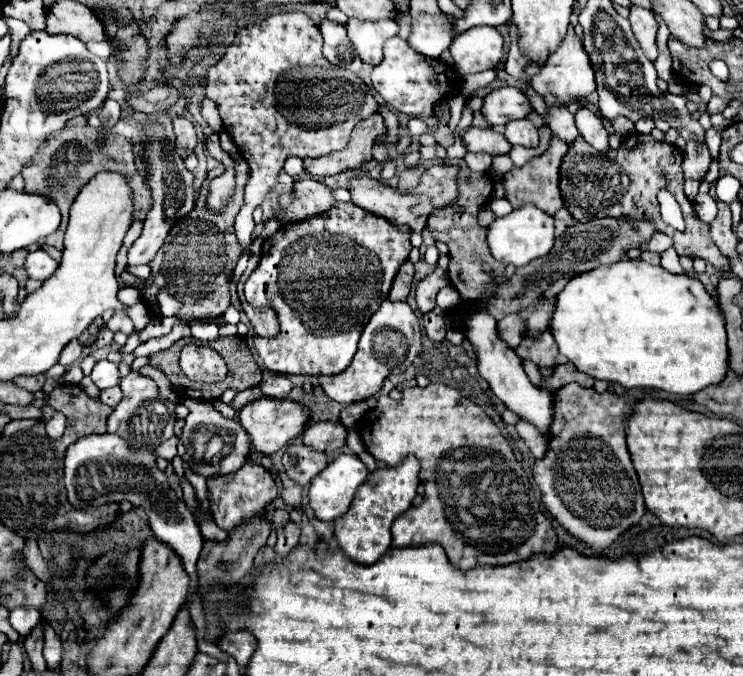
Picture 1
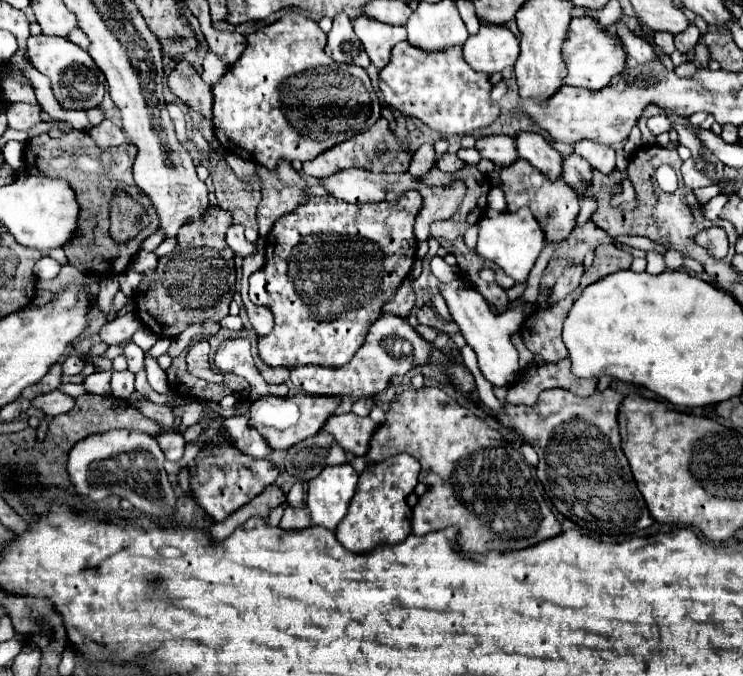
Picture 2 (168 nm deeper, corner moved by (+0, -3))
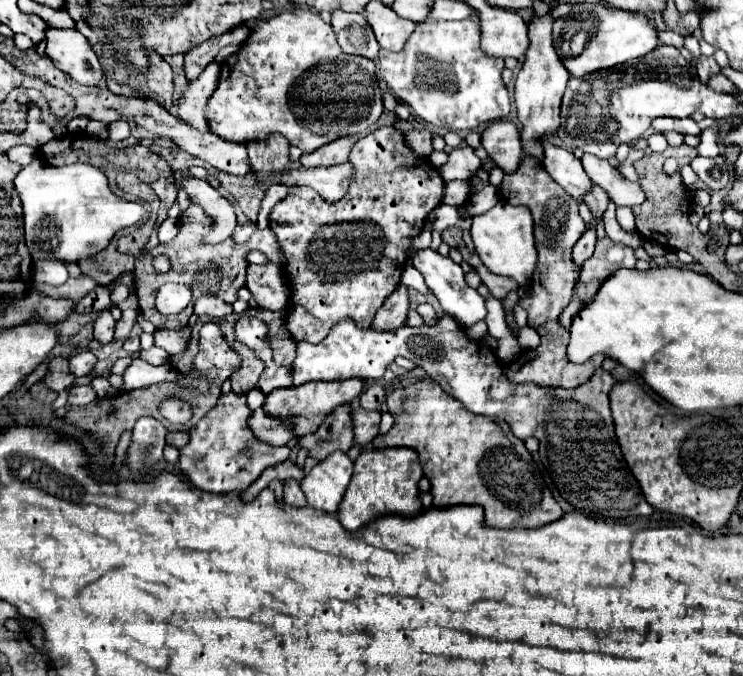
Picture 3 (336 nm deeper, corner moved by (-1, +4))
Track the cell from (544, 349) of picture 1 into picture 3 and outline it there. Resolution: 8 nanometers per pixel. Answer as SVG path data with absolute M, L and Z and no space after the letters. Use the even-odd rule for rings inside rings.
M610 238L598 240L594 256L582 264L582 272L574 288L574 298L564 308L560 322L564 326L570 326L572 316L582 308L582 304L588 304L596 296L598 288L608 276L612 276L620 268L634 268L634 266L636 266L636 256L632 248L624 244L616 244Z

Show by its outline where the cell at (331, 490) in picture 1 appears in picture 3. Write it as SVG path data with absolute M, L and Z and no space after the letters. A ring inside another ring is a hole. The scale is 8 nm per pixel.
M332 452L318 462L302 480L302 492L310 508L334 514L352 476L354 462L344 452Z

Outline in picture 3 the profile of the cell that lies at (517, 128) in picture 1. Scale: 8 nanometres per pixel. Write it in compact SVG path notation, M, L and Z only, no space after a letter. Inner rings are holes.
M544 142L544 170L564 186L564 190L574 196L580 204L584 194L592 190L592 182L582 168L582 162L568 150L558 148L550 142Z

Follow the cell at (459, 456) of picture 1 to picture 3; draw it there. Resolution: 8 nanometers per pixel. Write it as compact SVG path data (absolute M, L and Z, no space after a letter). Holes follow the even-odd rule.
M424 378L412 386L396 388L386 398L388 412L394 416L394 426L388 434L376 436L374 448L408 446L418 452L424 476L432 484L434 506L454 506L454 504L480 504L486 510L486 524L494 528L538 528L562 518L562 508L548 490L536 462L524 448L504 420L492 420L486 416L476 416L468 412L456 398L448 396L432 378Z

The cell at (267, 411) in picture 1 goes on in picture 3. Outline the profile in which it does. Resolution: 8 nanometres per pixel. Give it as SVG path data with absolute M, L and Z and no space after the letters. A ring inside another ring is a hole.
M352 378L344 382L312 382L312 384L302 384L302 386L290 386L282 390L274 390L268 394L264 408L270 412L270 416L280 418L280 420L294 420L294 432L296 436L306 436L318 430L318 426L324 422L324 418L338 406L352 402L356 396L362 394L366 386L366 380Z

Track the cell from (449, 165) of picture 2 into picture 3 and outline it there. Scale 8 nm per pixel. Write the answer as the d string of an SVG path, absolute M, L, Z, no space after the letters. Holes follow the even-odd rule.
M460 146L450 152L450 160L440 168L440 176L444 182L468 180L480 168L480 164L480 158L470 146Z

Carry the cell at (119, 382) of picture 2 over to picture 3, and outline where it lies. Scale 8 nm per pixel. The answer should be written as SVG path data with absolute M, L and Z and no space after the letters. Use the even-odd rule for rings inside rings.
M138 358L124 372L124 390L146 388L152 384L162 384L162 382L174 382L178 378L180 378L180 374L174 370L172 364L152 366L152 364Z

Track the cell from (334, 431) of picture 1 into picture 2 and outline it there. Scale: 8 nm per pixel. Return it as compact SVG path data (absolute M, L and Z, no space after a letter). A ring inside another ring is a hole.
M343 413L343 415L333 415L327 419L323 425L323 431L333 435L339 445L353 453L353 455L365 455L369 451L369 441L375 431L377 423L369 417L357 417L353 413Z

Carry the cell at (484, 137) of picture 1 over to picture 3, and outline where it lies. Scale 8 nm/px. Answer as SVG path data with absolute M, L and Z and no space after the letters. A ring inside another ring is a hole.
M500 120L490 124L482 132L482 146L486 148L494 166L502 168L506 174L514 172L522 160L520 132L516 124L510 120Z

